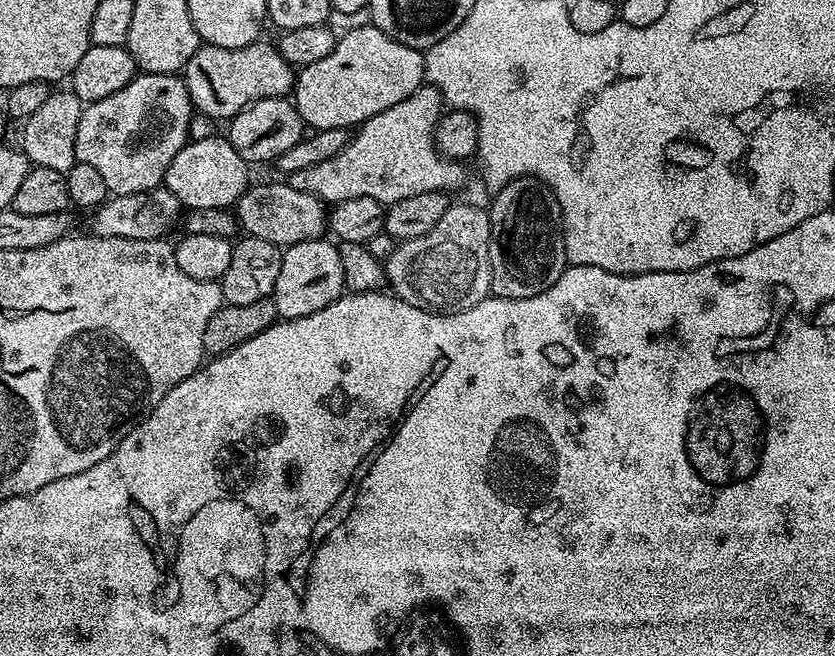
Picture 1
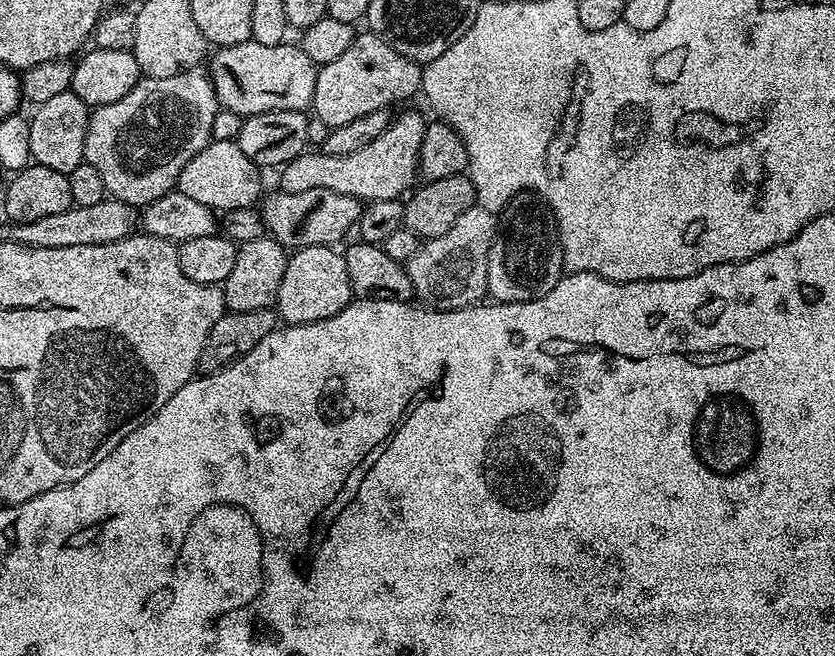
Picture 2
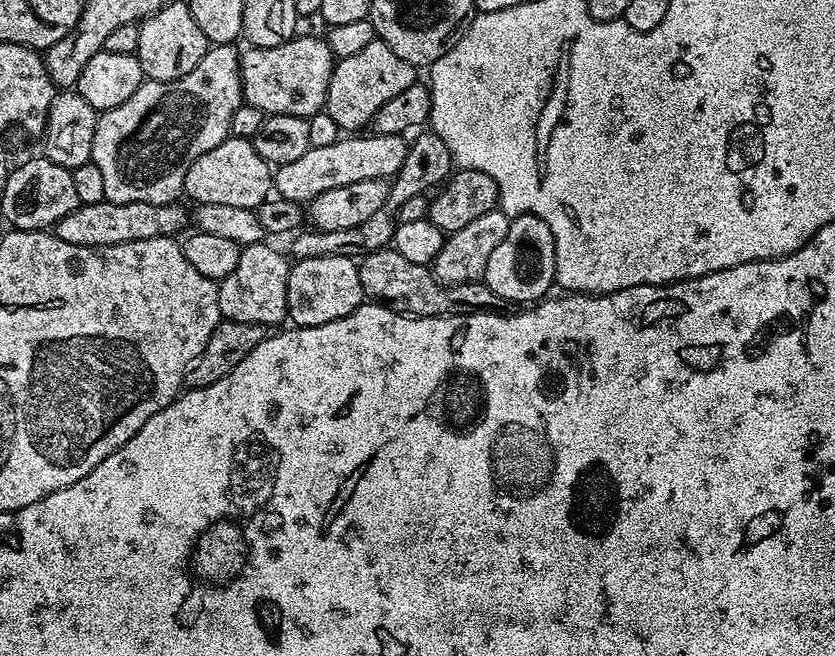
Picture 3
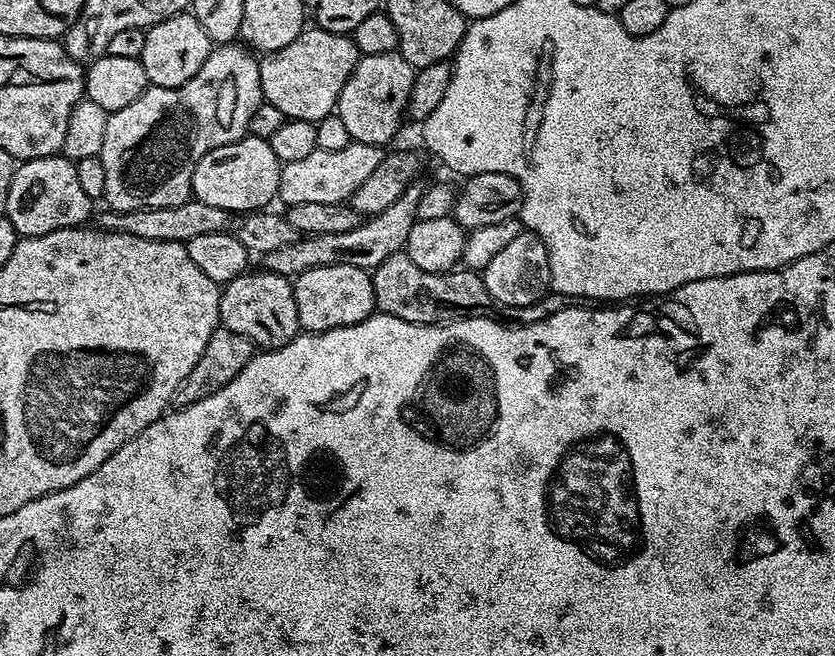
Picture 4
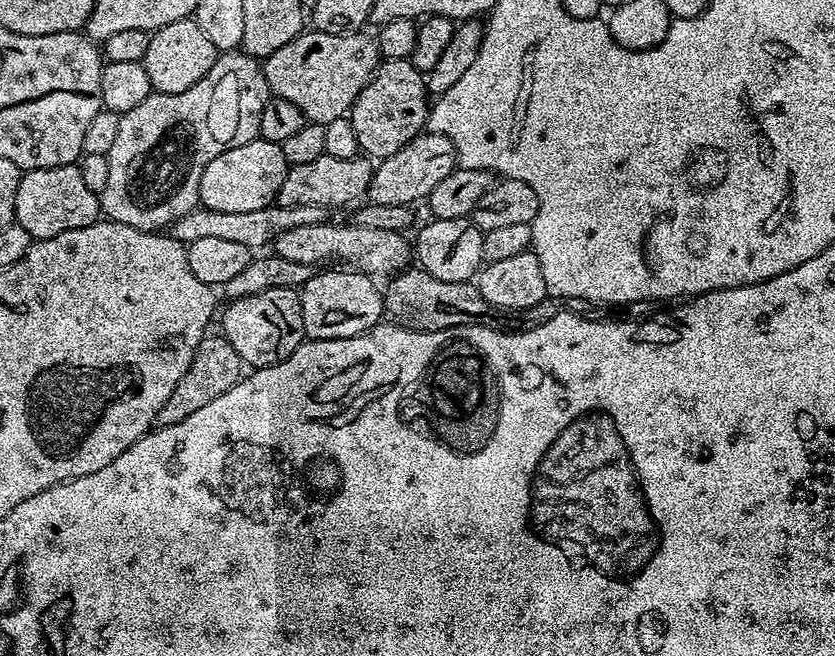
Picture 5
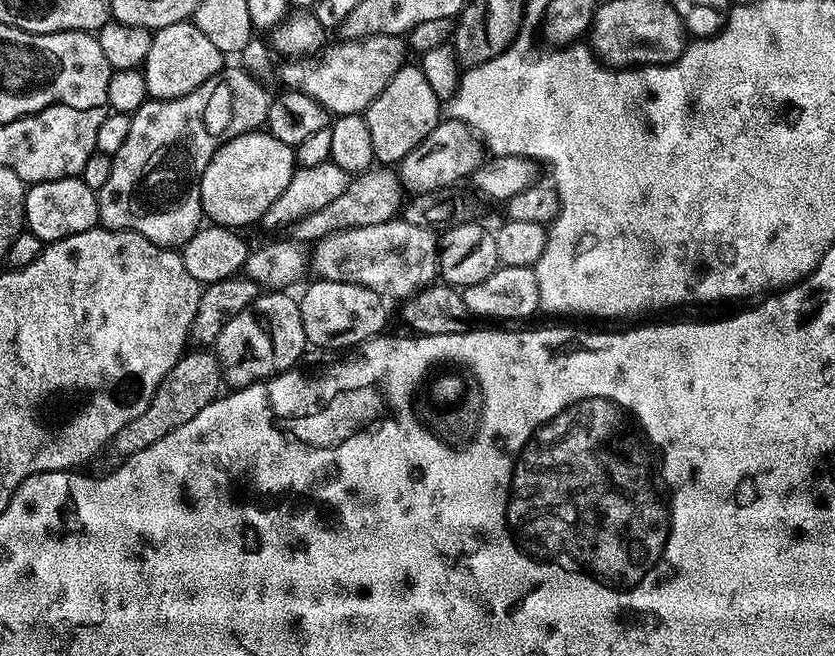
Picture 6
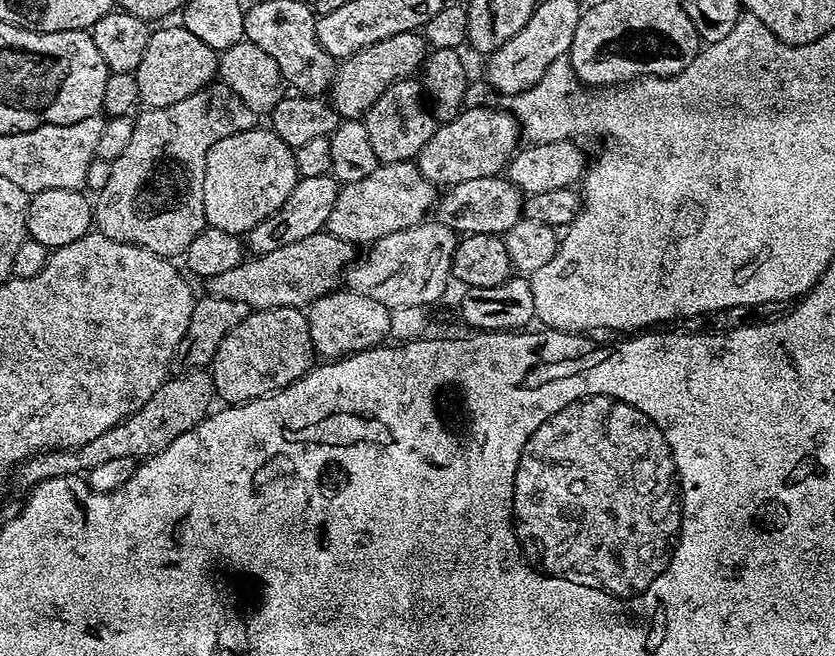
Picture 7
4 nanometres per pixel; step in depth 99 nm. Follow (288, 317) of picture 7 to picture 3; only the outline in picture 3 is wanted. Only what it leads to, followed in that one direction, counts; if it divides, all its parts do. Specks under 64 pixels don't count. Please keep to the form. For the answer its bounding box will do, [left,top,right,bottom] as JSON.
[218,242,290,325]

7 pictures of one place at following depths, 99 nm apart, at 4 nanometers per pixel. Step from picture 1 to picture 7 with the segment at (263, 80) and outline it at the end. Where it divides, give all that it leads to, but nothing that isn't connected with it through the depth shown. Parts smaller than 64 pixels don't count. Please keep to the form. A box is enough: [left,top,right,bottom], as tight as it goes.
[330,31,426,120]

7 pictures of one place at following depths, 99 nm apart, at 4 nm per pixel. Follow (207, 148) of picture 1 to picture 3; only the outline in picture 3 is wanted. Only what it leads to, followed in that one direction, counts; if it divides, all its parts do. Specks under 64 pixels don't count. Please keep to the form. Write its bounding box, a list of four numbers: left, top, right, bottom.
[184,135,274,210]

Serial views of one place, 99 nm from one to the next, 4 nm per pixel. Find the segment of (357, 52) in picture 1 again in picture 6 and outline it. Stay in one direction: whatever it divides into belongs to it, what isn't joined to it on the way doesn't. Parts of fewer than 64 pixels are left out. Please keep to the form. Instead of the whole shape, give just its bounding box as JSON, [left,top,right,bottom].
[362,62,442,166]

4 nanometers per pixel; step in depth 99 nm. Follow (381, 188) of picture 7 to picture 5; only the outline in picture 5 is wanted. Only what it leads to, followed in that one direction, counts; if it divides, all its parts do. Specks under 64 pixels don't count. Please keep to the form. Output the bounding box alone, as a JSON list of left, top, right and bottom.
[170,203,329,250]

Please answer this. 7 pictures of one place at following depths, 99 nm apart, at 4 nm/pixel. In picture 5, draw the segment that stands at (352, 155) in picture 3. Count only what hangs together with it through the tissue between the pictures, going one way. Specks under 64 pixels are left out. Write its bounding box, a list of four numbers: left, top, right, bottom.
[275,154,373,210]

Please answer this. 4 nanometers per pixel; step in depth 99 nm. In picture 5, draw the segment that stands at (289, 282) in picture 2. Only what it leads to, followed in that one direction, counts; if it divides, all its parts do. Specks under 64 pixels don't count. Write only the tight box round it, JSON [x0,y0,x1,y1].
[298,270,384,339]

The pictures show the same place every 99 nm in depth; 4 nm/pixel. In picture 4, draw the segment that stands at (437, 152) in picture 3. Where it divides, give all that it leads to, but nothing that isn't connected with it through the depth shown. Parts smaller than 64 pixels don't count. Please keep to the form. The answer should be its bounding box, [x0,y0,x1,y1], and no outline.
[263,183,424,278]

